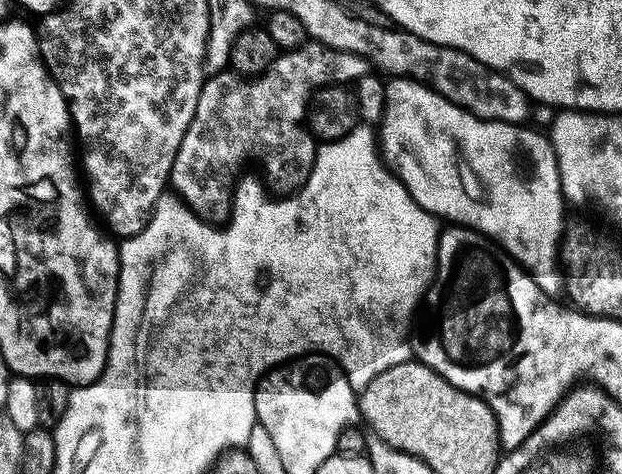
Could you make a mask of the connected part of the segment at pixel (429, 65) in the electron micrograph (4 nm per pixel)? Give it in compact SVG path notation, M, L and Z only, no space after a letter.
M394 27L373 29L372 37L374 37L374 63L372 59L372 67L379 76L390 79L415 79L418 83L431 87L440 97L452 101L452 105L456 105L481 119L519 125L525 124L529 120L526 118L530 115L530 107L532 108L530 96L524 94L506 75L501 75L499 71L493 71L488 65L476 61L476 57L472 57L455 47L436 45L432 41L421 39L419 35L414 35L410 31L395 29Z

